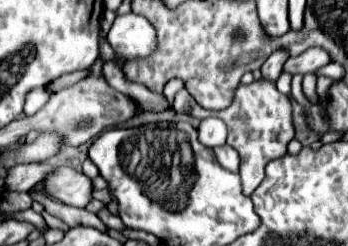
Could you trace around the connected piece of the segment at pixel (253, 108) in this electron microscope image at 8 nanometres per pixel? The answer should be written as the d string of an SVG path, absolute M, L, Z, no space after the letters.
M255 81L251 85L237 85L235 89L235 97L233 103L223 109L223 111L211 111L201 107L187 89L181 89L175 95L173 101L173 109L177 113L185 113L185 115L193 115L197 119L205 119L205 117L219 117L225 121L227 129L229 129L229 137L227 143L239 153L241 157L241 183L243 183L243 195L251 195L259 183L265 177L265 167L269 161L283 157L287 153L287 143L293 139L293 123L291 123L291 103L289 97L279 93L277 87L273 83L263 83L263 81Z

